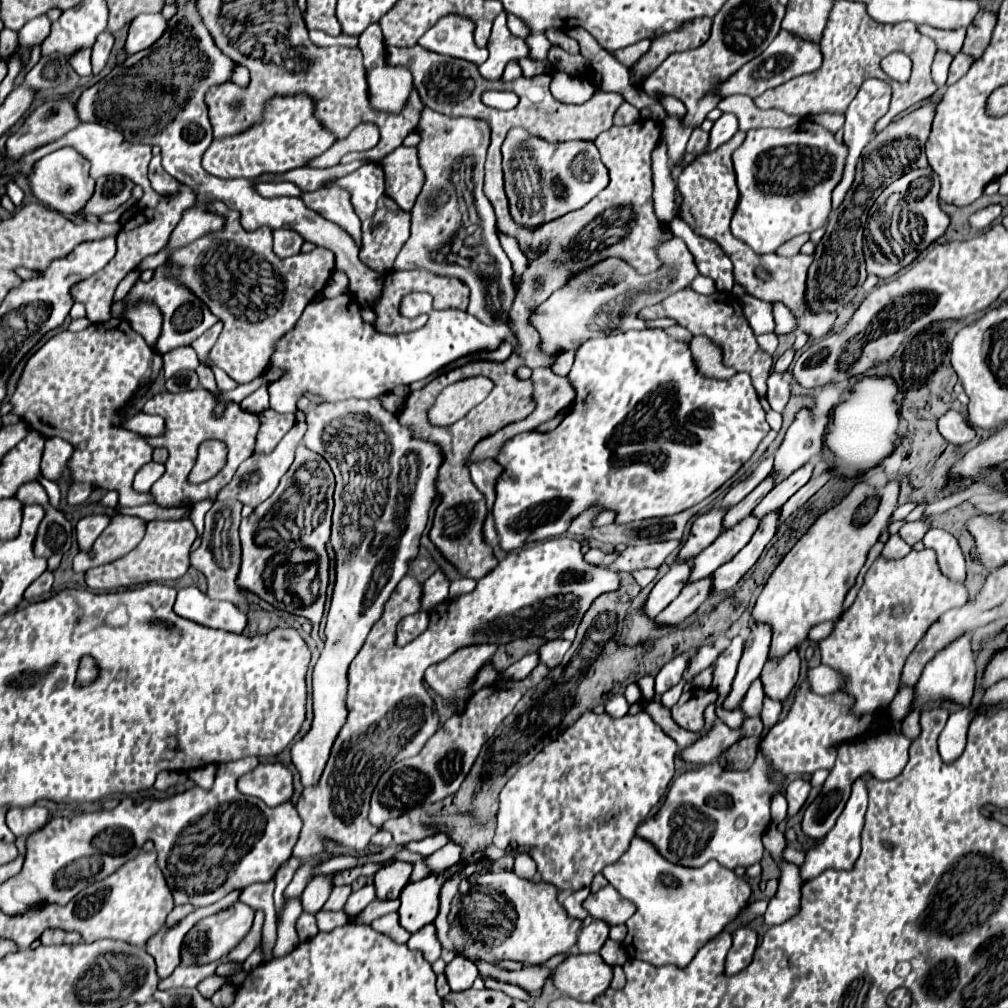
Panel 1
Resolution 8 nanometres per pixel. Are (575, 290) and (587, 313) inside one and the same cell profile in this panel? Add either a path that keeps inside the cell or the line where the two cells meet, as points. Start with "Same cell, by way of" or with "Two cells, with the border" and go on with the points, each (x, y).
Same cell, by way of (581, 302)

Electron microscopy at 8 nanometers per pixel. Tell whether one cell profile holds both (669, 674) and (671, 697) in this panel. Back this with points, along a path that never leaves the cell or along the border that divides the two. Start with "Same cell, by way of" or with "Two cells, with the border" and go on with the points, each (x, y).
Two cells, with the border (658, 697), (663, 695), (665, 692), (673, 688), (674, 686), (676, 686), (682, 679)

